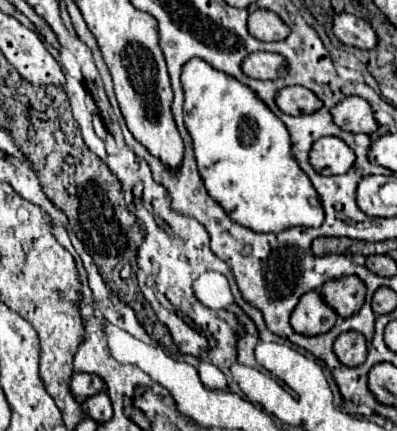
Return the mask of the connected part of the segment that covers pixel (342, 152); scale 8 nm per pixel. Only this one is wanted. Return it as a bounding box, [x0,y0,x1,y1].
[308,137,354,175]

